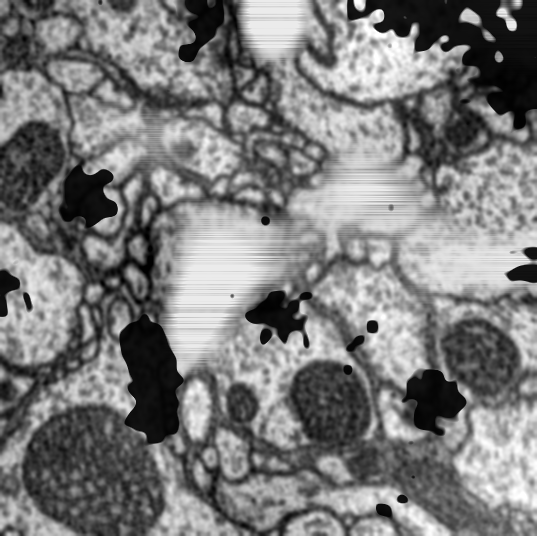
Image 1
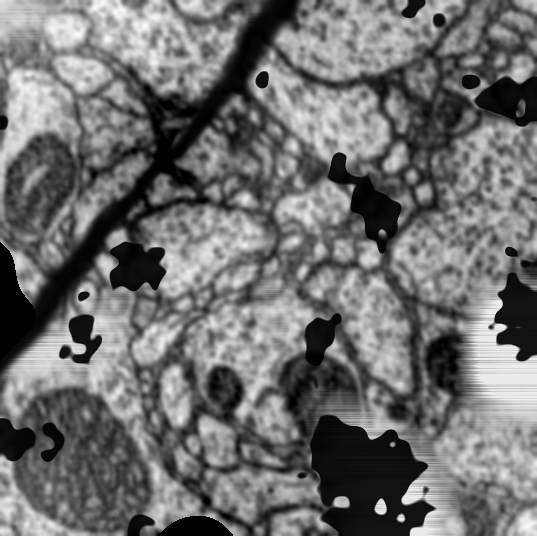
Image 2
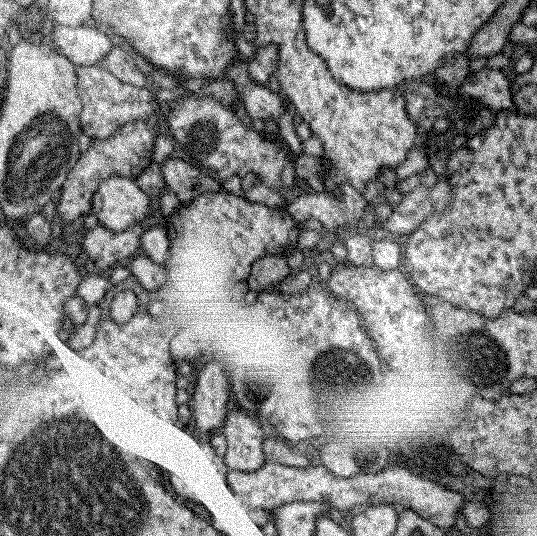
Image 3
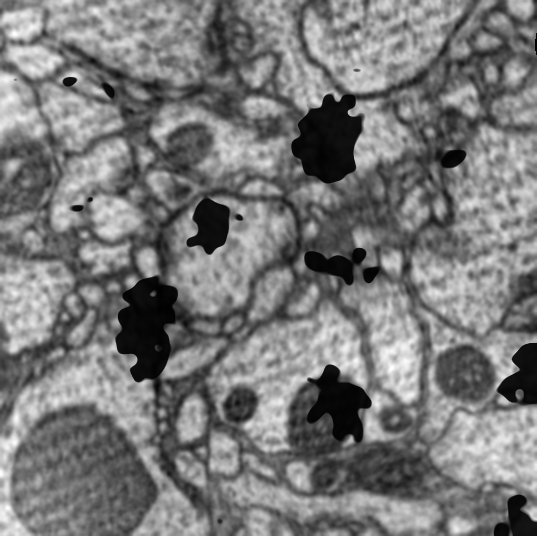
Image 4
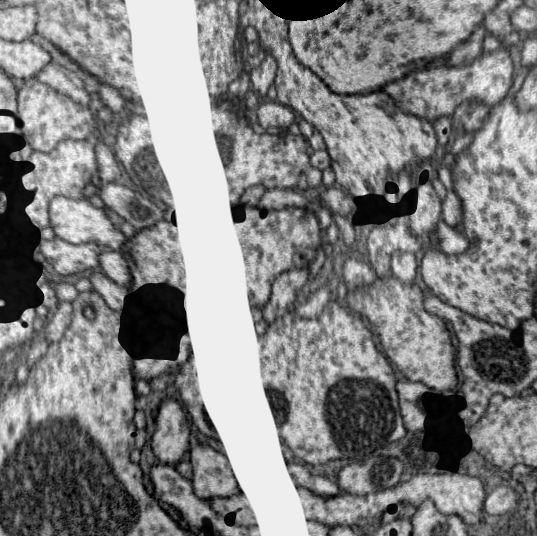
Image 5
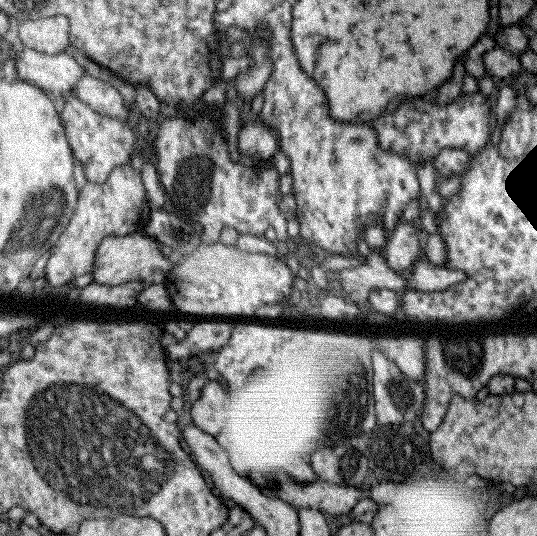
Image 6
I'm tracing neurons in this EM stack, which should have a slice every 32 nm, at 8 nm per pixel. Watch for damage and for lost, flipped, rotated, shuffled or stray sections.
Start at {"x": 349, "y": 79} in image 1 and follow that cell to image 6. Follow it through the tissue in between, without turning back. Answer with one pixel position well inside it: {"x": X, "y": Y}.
{"x": 392, "y": 19}

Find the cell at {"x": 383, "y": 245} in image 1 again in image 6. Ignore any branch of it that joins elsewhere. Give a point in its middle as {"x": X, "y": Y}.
{"x": 384, "y": 302}

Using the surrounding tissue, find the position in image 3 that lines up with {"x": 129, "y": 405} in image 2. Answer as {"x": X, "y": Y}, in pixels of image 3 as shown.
{"x": 160, "y": 403}

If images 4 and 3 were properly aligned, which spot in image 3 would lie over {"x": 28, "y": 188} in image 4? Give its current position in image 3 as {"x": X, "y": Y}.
{"x": 44, "y": 169}

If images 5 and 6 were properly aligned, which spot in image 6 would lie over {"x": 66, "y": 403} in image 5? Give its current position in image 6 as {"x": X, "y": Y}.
{"x": 79, "y": 371}

